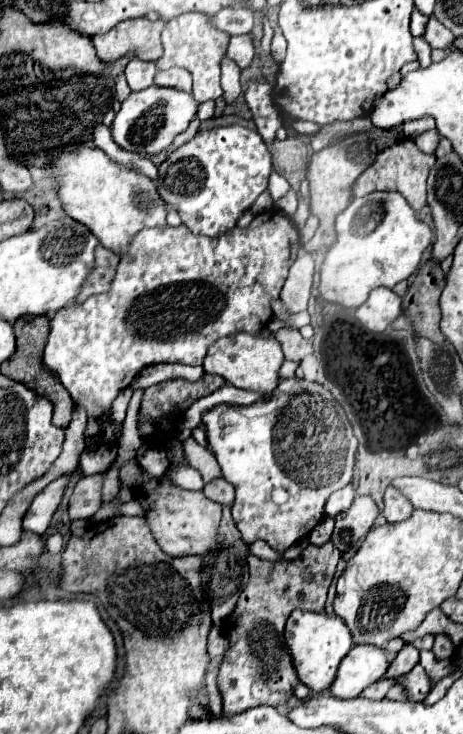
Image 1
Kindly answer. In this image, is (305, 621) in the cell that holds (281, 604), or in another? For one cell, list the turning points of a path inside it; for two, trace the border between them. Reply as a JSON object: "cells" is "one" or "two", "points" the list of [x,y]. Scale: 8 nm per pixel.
{"cells":"two","points":[[300,681],[289,645],[284,637],[284,629],[288,617],[295,610],[302,610],[303,612],[324,611]]}

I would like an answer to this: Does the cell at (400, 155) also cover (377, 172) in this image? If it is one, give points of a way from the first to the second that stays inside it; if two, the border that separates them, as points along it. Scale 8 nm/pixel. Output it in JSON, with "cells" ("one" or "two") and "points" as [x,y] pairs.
{"cells":"one","points":[[388,166]]}

